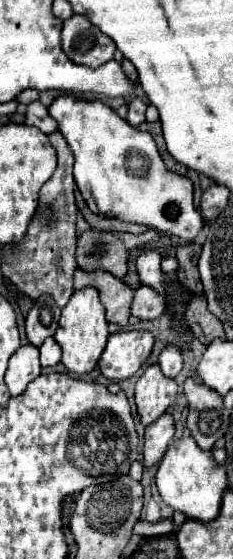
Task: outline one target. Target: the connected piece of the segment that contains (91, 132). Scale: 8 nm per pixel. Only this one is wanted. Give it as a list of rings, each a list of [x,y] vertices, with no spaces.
[[[59,95],[53,99],[47,111],[57,121],[61,135],[65,137],[75,155],[75,183],[93,213],[115,217],[127,223],[149,225],[185,241],[195,239],[195,235],[203,227],[203,217],[193,207],[193,183],[187,177],[181,177],[165,167],[163,159],[159,157],[157,145],[149,133],[131,127],[125,119],[121,119],[111,107],[101,101],[85,101],[75,99],[73,95]]]

